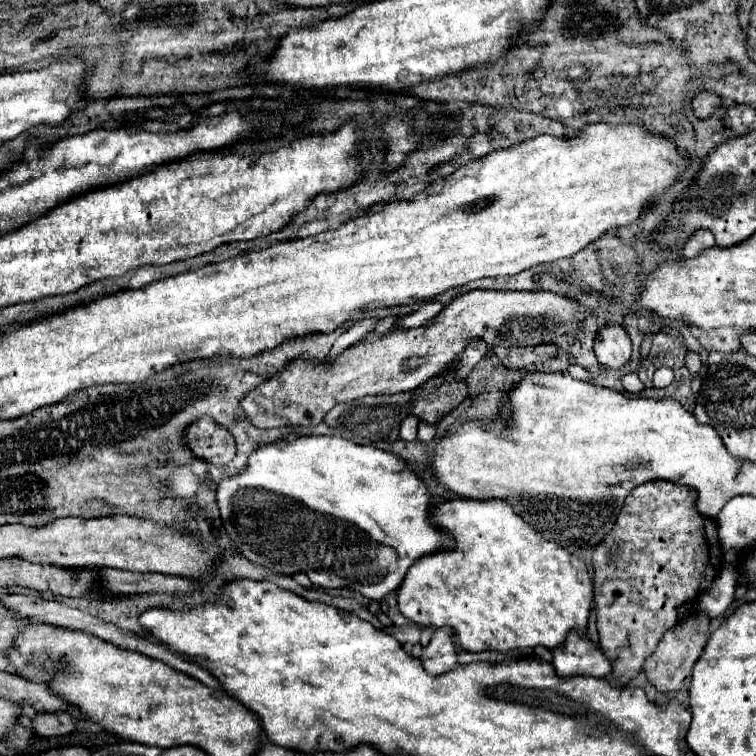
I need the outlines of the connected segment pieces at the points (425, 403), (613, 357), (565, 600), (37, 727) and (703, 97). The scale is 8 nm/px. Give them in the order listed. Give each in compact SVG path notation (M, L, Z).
M464 380L444 384L434 394L414 392L414 406L410 414L418 416L422 422L434 422L436 418L454 410L464 398L468 398L468 386Z
M620 324L600 326L594 340L594 352L602 366L608 366L614 370L622 368L632 354L632 344L626 328Z
M452 498L432 506L428 520L434 528L448 534L454 546L418 558L406 572L398 588L398 608L408 620L420 626L450 626L456 634L456 644L468 652L508 652L538 644L552 650L564 642L568 630L586 630L594 596L586 564L570 556L556 542L544 540L530 524L514 514L512 506L504 500Z
M38 712L32 718L32 732L36 736L64 736L70 734L76 726L76 720L70 712Z
M700 92L698 96L692 98L692 110L698 118L708 118L716 110L722 108L722 98L712 92Z

